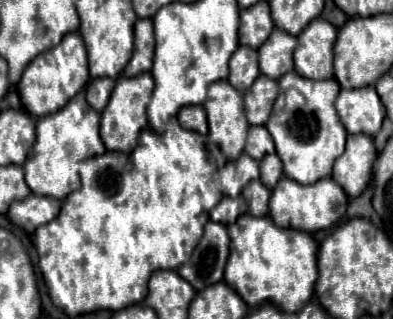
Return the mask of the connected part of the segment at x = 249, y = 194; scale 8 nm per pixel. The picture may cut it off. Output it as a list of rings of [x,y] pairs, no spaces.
[[[250,181],[250,185],[244,187],[242,197],[248,201],[250,213],[256,217],[262,217],[268,213],[268,201],[270,201],[270,189],[266,189],[260,181]]]

